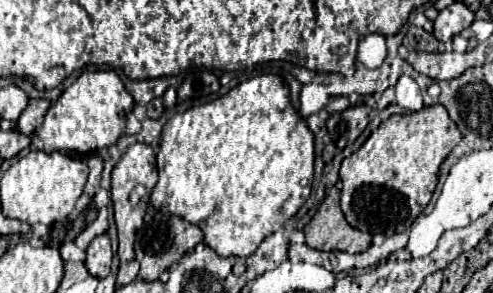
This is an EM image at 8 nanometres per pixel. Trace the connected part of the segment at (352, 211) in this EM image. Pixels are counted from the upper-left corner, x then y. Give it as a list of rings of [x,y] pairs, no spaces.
[[[436,103],[430,107],[424,107],[416,113],[404,113],[404,115],[392,115],[386,121],[380,123],[380,127],[366,139],[366,143],[352,153],[348,159],[342,161],[340,167],[340,179],[342,179],[342,211],[346,215],[346,221],[366,233],[384,233],[394,235],[400,231],[408,231],[412,221],[426,209],[428,201],[432,199],[432,193],[438,183],[438,169],[442,161],[448,157],[448,153],[460,143],[462,135],[456,127],[456,123],[450,119],[444,105]]]

